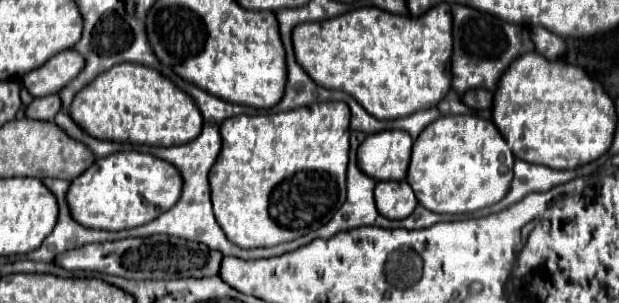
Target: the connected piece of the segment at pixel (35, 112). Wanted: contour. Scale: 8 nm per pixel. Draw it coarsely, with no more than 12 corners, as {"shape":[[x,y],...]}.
{"shape":[[59,96],[35,98],[25,116],[31,120],[53,120],[61,110]]}

